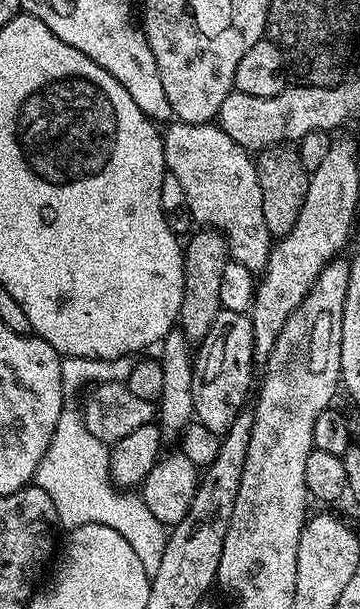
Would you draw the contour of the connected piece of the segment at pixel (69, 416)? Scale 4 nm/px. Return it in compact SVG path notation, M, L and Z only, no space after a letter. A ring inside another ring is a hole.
M66 408L62 416L58 416L58 428L54 428L50 448L46 448L46 456L42 456L38 464L35 485L50 496L57 523L61 527L106 524L106 528L114 528L114 532L130 540L130 548L134 548L138 560L142 560L142 568L152 575L158 572L169 531L154 517L154 512L144 509L144 500L139 493L121 492L113 486L112 477L108 474L109 453L105 442L86 432L79 409Z

